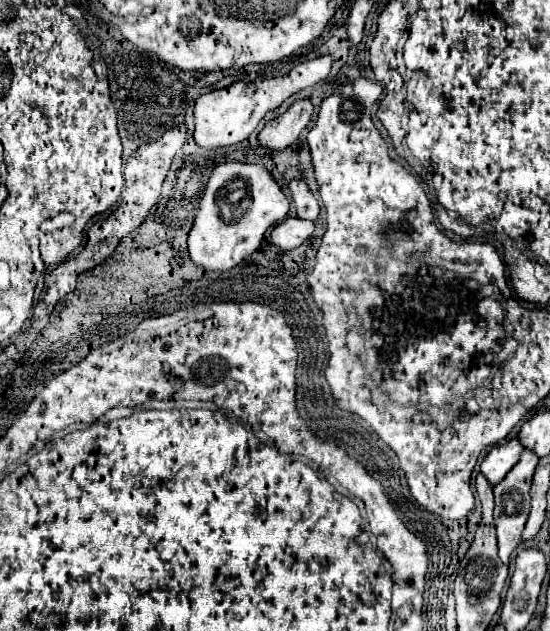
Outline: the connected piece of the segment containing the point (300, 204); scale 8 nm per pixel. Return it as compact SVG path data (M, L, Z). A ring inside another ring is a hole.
M296 178L296 180L290 182L290 192L292 192L294 204L296 204L298 218L316 220L316 218L318 218L318 212L320 212L320 202L318 202L318 198L312 194L312 190L308 188L308 184L306 184L304 180Z

